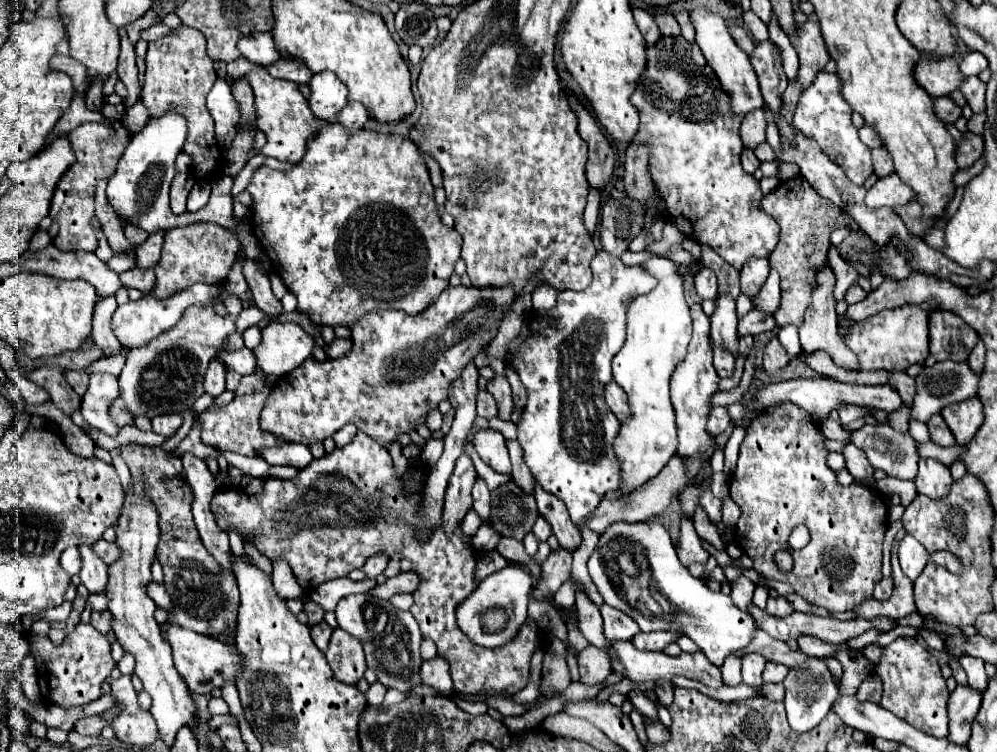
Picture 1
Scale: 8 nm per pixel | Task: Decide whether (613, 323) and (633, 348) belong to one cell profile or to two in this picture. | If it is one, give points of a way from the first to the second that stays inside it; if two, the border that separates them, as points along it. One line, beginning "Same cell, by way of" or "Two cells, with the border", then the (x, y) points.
Two cells, with the border (613, 380), (612, 359), (625, 343), (628, 307), (636, 297), (653, 291), (659, 283), (653, 275), (648, 273), (647, 269), (641, 266)

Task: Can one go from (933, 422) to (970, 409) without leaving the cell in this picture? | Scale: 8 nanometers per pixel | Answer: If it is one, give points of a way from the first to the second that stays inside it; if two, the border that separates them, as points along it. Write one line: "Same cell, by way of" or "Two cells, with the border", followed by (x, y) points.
Two cells, with the border (941, 414), (944, 421), (946, 421), (946, 425), (952, 431), (957, 444)

